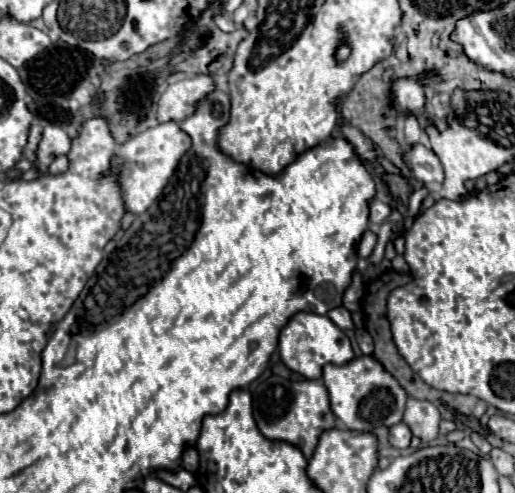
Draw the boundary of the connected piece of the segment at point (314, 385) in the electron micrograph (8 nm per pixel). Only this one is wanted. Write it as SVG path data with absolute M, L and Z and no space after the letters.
M272 375L254 389L252 399L254 399L254 421L260 433L266 439L286 441L298 447L306 459L312 457L320 433L326 427L330 427L330 423L332 427L336 427L326 387L320 381L288 381L278 375Z

